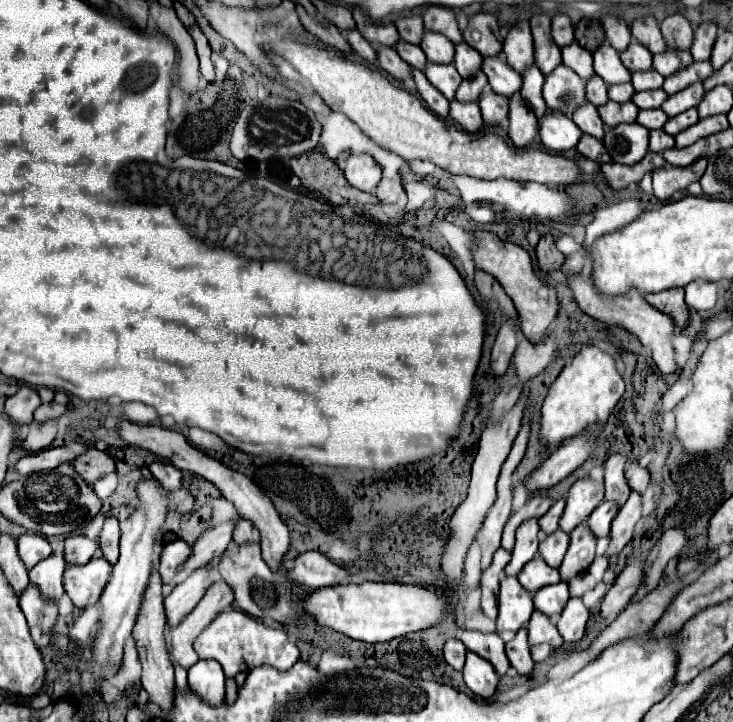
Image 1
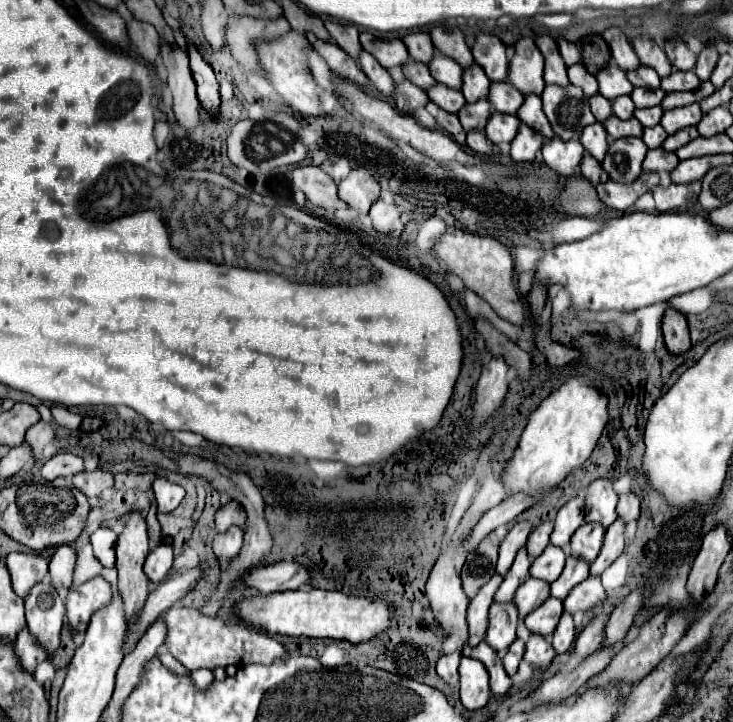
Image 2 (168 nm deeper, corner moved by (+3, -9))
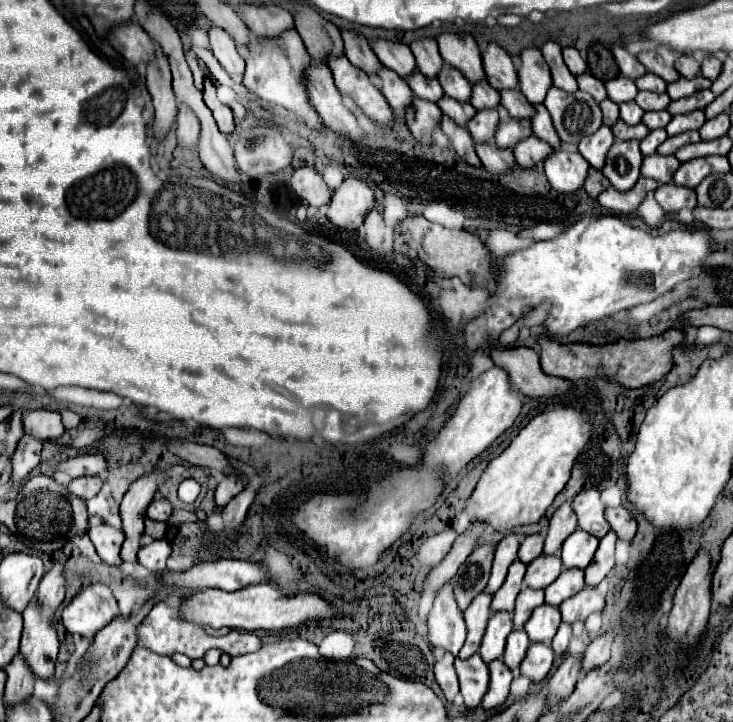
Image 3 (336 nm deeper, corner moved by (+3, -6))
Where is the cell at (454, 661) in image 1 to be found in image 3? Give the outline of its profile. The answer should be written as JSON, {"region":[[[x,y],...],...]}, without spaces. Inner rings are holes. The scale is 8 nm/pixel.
{"region":[[[445,652],[445,656],[441,660],[437,660],[437,664],[435,664],[435,680],[441,686],[445,698],[449,702],[453,702],[455,694],[459,692],[457,674],[455,674],[455,668],[453,668],[453,654]]]}

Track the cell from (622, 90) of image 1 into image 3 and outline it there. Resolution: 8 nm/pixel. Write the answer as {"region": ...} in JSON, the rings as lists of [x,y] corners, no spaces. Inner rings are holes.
{"region":[[[623,102],[619,104],[619,110],[621,110],[621,120],[625,120],[627,124],[639,124],[645,114],[635,102]]]}

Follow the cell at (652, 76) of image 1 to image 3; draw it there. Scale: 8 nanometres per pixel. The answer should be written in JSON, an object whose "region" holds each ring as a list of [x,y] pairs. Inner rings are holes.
{"region":[[[639,92],[635,102],[643,108],[643,110],[665,110],[667,104],[671,102],[669,94],[655,94],[655,92]]]}

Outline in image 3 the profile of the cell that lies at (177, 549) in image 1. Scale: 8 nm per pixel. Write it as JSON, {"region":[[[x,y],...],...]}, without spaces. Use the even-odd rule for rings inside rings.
{"region":[[[153,540],[151,544],[143,546],[137,554],[137,560],[141,566],[145,566],[151,572],[163,572],[165,570],[165,560],[171,554],[171,546],[167,540]]]}

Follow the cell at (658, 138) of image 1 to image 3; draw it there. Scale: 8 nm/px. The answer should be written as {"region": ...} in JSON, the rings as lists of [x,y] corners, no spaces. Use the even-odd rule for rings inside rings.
{"region":[[[651,154],[643,160],[641,174],[647,178],[657,180],[659,184],[667,184],[673,180],[675,170],[679,168],[679,160],[675,156],[661,156],[661,154]]]}

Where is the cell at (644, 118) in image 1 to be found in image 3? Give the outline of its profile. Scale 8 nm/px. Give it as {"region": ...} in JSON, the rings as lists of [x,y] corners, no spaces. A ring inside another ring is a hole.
{"region":[[[661,128],[661,130],[651,130],[643,140],[641,140],[641,152],[643,156],[649,156],[649,154],[655,154],[657,152],[657,146],[661,142],[665,142],[667,138],[667,132]]]}

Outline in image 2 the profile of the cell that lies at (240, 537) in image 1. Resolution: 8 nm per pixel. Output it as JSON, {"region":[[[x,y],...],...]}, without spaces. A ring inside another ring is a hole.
{"region":[[[227,501],[215,513],[215,525],[219,533],[225,533],[231,525],[241,525],[245,529],[245,511],[237,501]]]}

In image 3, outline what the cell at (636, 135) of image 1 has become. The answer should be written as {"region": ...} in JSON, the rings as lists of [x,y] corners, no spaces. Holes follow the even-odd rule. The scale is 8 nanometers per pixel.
{"region":[[[625,140],[615,142],[609,148],[603,174],[609,178],[611,186],[617,190],[631,190],[641,176],[641,162],[643,154],[639,150],[639,140]]]}

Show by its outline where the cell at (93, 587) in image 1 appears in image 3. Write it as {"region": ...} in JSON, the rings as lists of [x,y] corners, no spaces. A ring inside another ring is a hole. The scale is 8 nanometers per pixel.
{"region":[[[89,584],[63,608],[63,626],[71,634],[79,634],[87,640],[107,626],[119,614],[117,600],[111,590],[101,584]]]}

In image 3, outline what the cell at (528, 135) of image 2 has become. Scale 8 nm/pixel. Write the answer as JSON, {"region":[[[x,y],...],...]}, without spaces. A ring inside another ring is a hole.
{"region":[[[529,136],[521,142],[517,142],[517,146],[513,148],[513,154],[515,154],[515,162],[523,168],[531,168],[535,166],[537,162],[545,160],[547,154],[551,154],[551,146],[547,142],[541,142],[537,136]]]}

